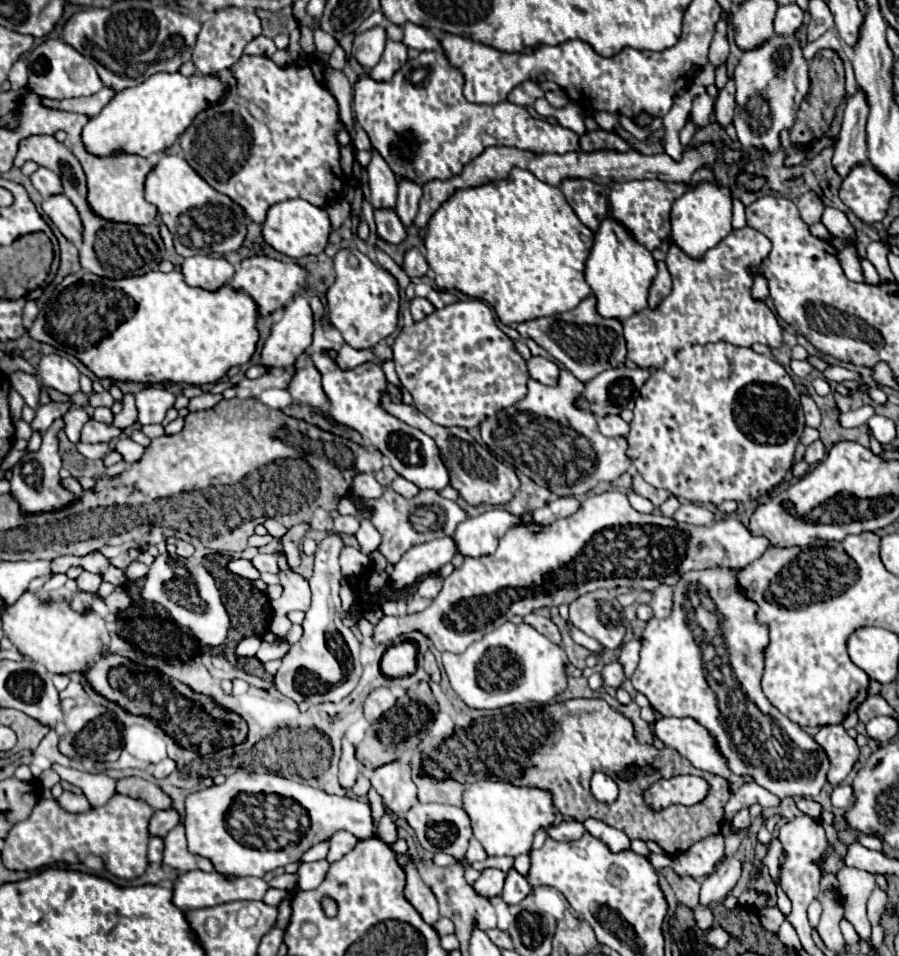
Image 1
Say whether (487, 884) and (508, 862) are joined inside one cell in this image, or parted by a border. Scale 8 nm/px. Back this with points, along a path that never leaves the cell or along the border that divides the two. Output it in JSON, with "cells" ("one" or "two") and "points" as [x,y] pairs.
{"cells":"two","points":[[481,872],[487,868],[498,868],[499,870],[502,870],[504,871],[504,873],[507,874]]}

